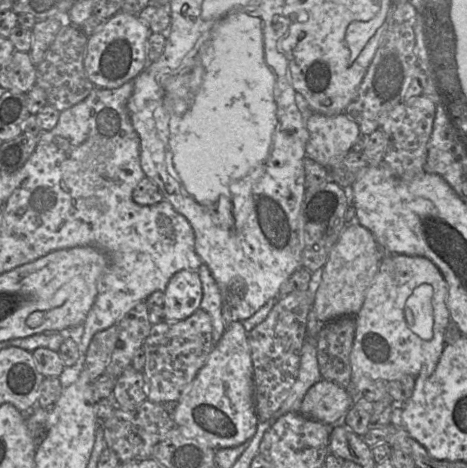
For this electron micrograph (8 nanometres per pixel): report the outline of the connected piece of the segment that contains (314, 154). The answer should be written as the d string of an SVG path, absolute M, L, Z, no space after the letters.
M311 111L305 124L308 131L306 157L312 158L328 169L353 149L354 143L361 135L358 124L346 113L327 116Z

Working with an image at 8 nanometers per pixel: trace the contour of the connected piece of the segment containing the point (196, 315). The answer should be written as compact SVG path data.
M199 308L188 318L152 325L142 349L145 355L143 376L147 398L155 403L178 401L194 380L213 350L213 326L210 315Z

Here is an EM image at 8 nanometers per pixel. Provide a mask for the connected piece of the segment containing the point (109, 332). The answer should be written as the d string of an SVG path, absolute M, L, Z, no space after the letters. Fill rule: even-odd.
M117 325L102 330L92 337L86 353L85 366L79 376L83 383L93 384L106 372L117 341Z

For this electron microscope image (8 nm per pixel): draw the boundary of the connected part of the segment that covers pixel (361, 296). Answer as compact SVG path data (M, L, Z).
M359 222L347 223L338 242L322 268L321 281L315 292L317 318L326 323L343 316L355 317L361 310L382 259L381 247L370 230Z

